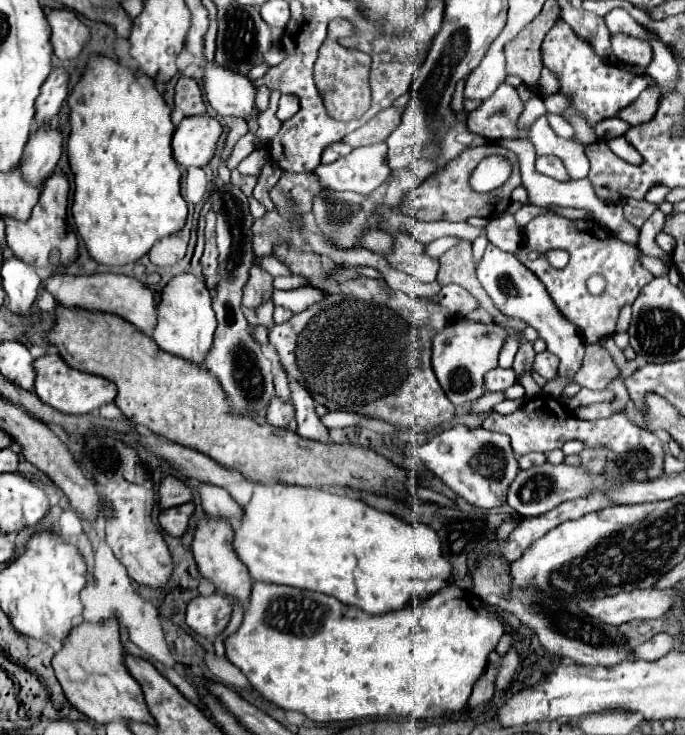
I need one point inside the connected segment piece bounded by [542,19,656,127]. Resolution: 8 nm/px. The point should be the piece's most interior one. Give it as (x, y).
(597, 89)

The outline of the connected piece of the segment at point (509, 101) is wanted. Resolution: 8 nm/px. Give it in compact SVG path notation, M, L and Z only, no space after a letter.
M502 83L492 97L488 97L468 119L468 129L486 139L514 139L518 137L516 121L524 105L514 87Z

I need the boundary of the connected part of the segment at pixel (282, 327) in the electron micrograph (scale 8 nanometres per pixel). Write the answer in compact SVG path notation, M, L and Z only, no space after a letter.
M292 241L278 245L276 257L284 261L294 275L310 279L310 285L328 293L324 301L312 305L302 313L292 315L286 323L274 325L268 333L270 343L280 355L280 363L288 371L288 377L296 379L302 387L306 387L316 403L328 407L328 411L356 411L376 419L384 419L408 431L428 431L454 417L456 407L444 395L430 365L432 335L444 329L450 319L450 313L444 307L430 301L420 301L416 307L412 307L408 305L406 297L398 299L382 279L360 277L356 281L336 283L332 279L334 271L324 271L320 255L306 255L298 251Z

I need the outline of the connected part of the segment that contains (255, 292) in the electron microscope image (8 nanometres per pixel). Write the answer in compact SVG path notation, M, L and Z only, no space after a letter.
M254 265L250 269L250 279L244 287L244 307L258 307L262 301L268 301L268 293L272 293L274 277L266 273L262 267Z

